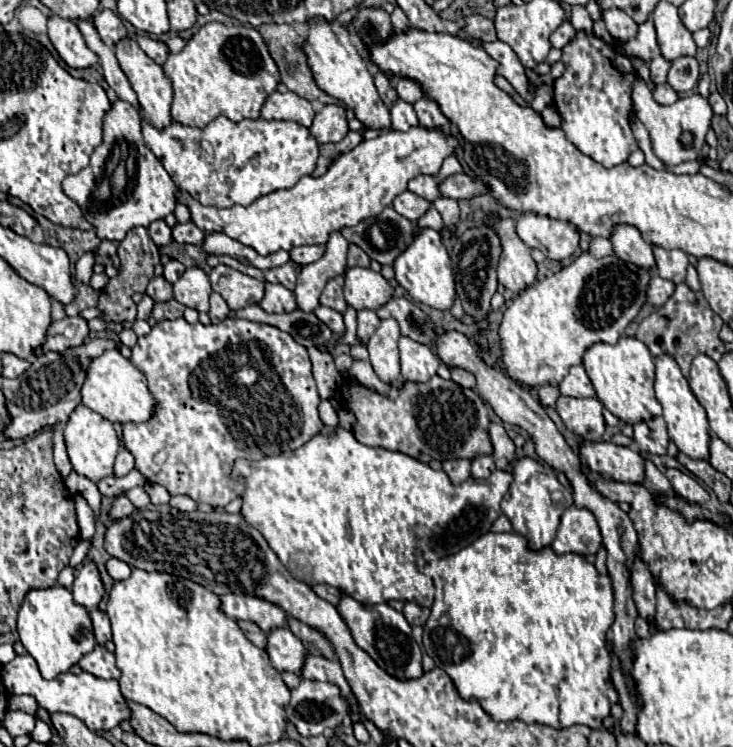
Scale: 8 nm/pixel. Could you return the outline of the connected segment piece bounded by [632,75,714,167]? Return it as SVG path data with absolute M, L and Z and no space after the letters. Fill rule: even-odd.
M636 75L636 81L634 81L634 89L632 89L632 101L634 101L634 113L636 117L644 123L644 127L648 129L650 133L650 139L652 139L652 151L654 155L668 167L672 165L680 165L684 161L696 161L700 157L700 149L702 145L706 143L704 137L710 129L710 119L712 119L712 107L708 103L706 97L702 97L700 93L692 93L690 97L680 97L676 103L672 105L658 105L646 85L646 81ZM682 131L690 131L696 141L694 141L694 147L692 149L684 149L680 145L680 135Z

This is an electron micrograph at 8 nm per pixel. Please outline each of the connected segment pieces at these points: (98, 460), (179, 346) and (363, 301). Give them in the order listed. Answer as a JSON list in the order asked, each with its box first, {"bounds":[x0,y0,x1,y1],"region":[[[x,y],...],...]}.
[{"bounds":[62,405,120,483],"region":[[[78,405],[78,409],[74,409],[74,413],[70,415],[70,421],[66,421],[62,433],[64,433],[64,443],[66,443],[66,451],[68,451],[72,469],[78,475],[88,477],[94,483],[112,475],[112,467],[114,467],[114,459],[116,459],[120,441],[108,419],[100,417],[98,413],[94,413],[92,409],[88,409],[84,405]]]},{"bounds":[122,317,324,507],"region":[[[184,317],[174,319],[174,321],[158,321],[158,325],[152,327],[152,331],[148,335],[138,337],[138,343],[132,347],[130,361],[138,371],[144,373],[144,377],[148,381],[148,389],[150,389],[154,401],[156,401],[156,407],[154,407],[154,413],[152,413],[150,421],[146,421],[146,423],[124,423],[122,425],[124,447],[134,455],[136,469],[150,483],[164,485],[170,495],[188,495],[196,503],[208,503],[212,507],[224,507],[232,499],[236,499],[244,493],[242,479],[230,479],[230,465],[238,457],[262,459],[266,455],[280,455],[282,451],[302,447],[304,443],[308,443],[312,437],[316,437],[324,429],[324,423],[320,421],[320,415],[318,415],[320,395],[318,395],[318,389],[316,389],[316,383],[314,383],[314,377],[312,377],[312,365],[310,365],[308,351],[306,351],[304,345],[296,343],[288,333],[280,331],[274,325],[254,323],[254,321],[246,321],[246,319],[238,319],[238,317],[226,317],[218,325],[202,325],[202,323],[192,325]]]},{"bounds":[344,267,394,311],"region":[[[354,267],[346,271],[344,295],[348,305],[354,307],[356,311],[360,309],[376,311],[394,297],[394,289],[380,273],[372,269]]]}]

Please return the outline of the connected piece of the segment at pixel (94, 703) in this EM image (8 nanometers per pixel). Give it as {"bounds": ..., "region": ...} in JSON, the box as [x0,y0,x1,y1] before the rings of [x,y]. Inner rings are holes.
{"bounds":[2,653,130,731],"region":[[[26,653],[22,657],[16,657],[14,661],[10,661],[8,665],[2,667],[2,681],[8,689],[8,693],[14,695],[32,695],[40,707],[44,707],[50,713],[70,713],[74,717],[78,717],[80,721],[86,723],[86,727],[90,731],[110,731],[116,725],[120,725],[122,721],[130,719],[130,707],[126,703],[126,699],[120,693],[118,681],[106,681],[106,679],[98,679],[92,673],[62,673],[58,679],[54,681],[46,681],[40,671],[36,661]]]}

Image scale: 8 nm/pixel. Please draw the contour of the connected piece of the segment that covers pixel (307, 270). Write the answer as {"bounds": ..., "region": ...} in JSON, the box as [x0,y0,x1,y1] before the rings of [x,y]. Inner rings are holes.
{"bounds":[294,231,348,313],"region":[[[334,231],[326,243],[324,257],[302,267],[294,289],[298,309],[302,309],[304,313],[312,313],[318,307],[318,297],[326,281],[344,273],[346,269],[346,251],[348,241],[342,237],[342,233]]]}

